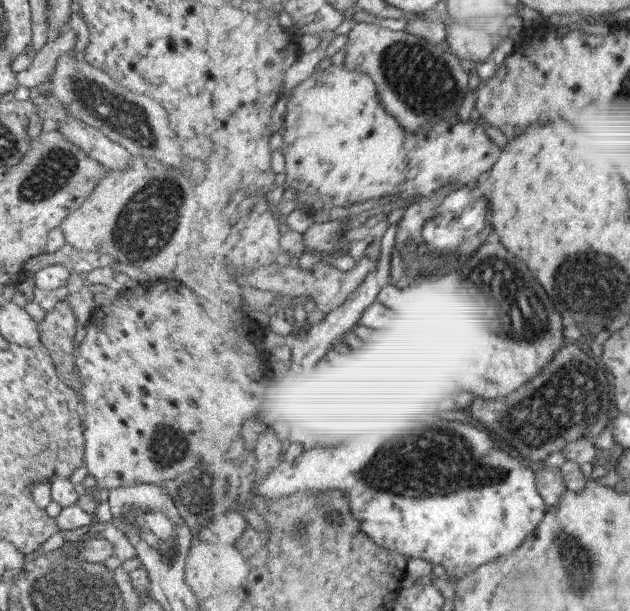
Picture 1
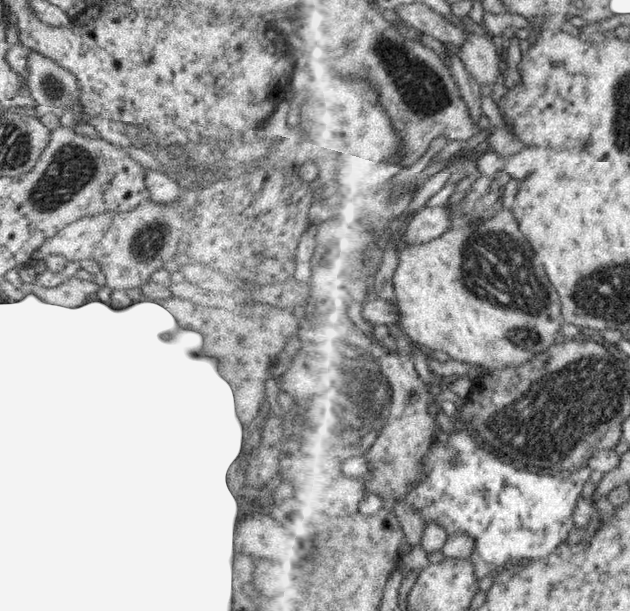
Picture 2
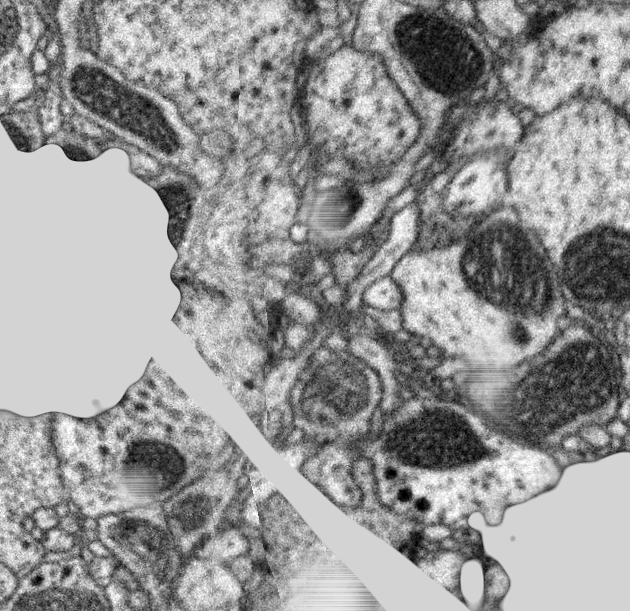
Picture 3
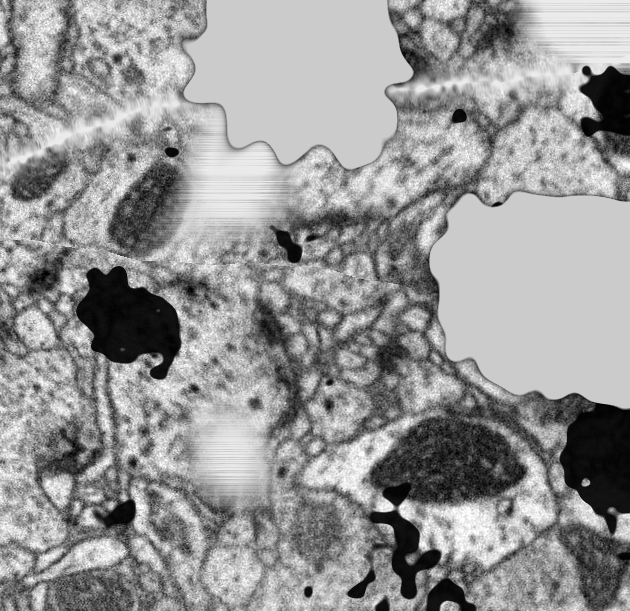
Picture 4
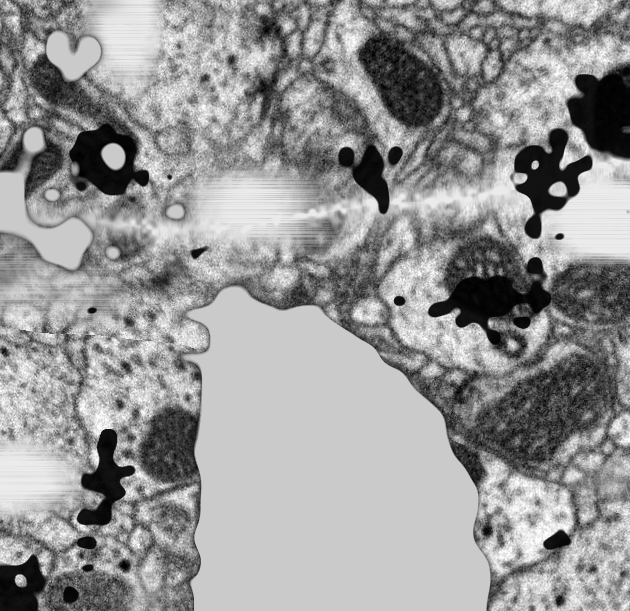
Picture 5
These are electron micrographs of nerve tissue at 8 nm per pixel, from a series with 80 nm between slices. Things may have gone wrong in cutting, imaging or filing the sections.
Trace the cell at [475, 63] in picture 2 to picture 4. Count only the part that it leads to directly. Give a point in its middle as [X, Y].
[436, 36]

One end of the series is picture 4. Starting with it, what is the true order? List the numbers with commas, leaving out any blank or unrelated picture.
4, 1, 3, 5, 2

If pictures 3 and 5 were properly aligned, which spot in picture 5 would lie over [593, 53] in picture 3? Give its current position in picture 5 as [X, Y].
[545, 87]

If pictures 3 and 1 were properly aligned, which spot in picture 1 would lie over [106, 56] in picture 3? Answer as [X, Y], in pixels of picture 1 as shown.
[91, 56]

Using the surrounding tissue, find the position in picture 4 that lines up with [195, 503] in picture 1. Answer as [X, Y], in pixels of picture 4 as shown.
[215, 503]

